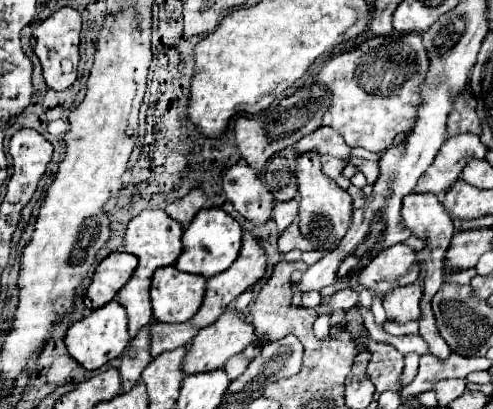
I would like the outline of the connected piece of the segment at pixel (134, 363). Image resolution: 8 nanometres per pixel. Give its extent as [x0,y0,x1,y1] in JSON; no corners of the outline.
[119,325,151,391]

